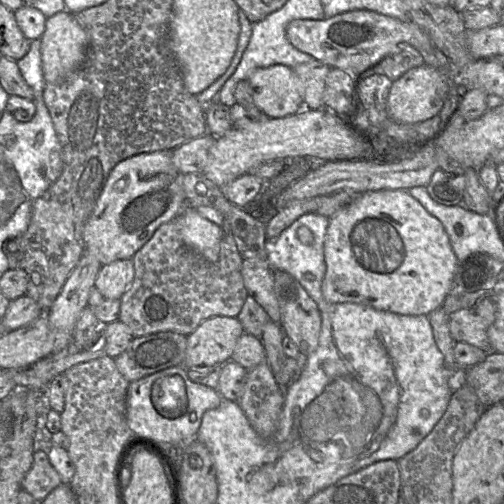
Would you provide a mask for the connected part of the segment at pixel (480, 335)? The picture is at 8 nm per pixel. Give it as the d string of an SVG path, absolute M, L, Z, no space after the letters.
M484 297L471 307L451 314L449 327L454 341L464 342L490 352L487 330L494 323L496 312L494 297Z

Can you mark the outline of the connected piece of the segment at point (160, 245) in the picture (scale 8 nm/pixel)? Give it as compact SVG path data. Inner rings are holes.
M174 218L162 224L151 239L133 255L132 260L134 278L120 298L118 320L129 328L134 337L163 331L172 331L188 336L208 318L214 316L237 317L248 296L241 274L243 258L231 233L224 233L220 244L219 258L216 262L210 262L184 243Z

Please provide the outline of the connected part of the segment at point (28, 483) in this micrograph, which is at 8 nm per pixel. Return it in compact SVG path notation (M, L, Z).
M37 448L33 453L32 466L25 475L21 488L32 495L36 502L41 502L60 484L61 478L49 462L47 448Z

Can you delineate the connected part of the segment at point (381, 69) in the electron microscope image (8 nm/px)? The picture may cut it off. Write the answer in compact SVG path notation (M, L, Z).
M401 43L394 54L384 57L373 69L373 74L387 76L392 82L410 69L424 65L422 52L407 43Z

